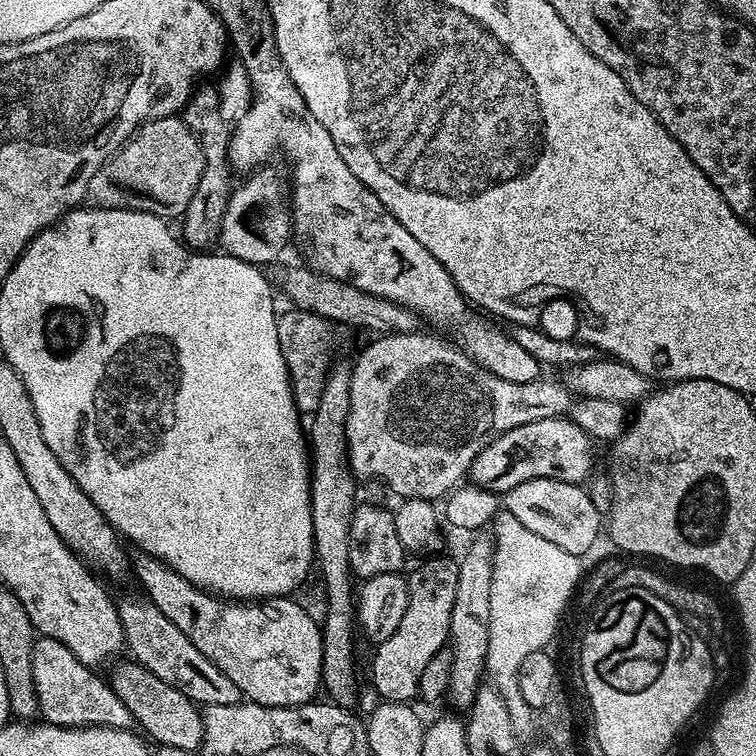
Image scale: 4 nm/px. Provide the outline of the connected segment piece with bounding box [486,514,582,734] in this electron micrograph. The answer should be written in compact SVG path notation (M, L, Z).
M497 515L495 526L486 672L492 687L502 694L506 710L510 710L510 722L514 722L514 730L517 734L524 734L531 728L533 731L534 710L518 690L518 669L529 654L543 652L549 647L548 643L560 624L560 615L582 580L582 560L562 550L562 546L546 542L546 538L534 534L534 530L526 530L526 526L522 526L522 522L513 516Z

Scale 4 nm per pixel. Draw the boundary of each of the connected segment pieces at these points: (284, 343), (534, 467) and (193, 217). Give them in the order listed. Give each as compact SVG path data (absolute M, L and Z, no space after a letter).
M289 307L288 312L281 311L276 317L278 326L278 346L282 346L282 358L286 360L286 370L292 383L292 397L296 409L301 414L316 411L322 386L328 377L328 369L334 363L332 347L336 344L334 325L330 320L323 320L312 312L303 312L301 308Z
M546 418L542 422L526 422L526 426L514 426L514 430L506 430L501 436L494 437L476 456L468 476L473 485L495 494L509 492L514 486L530 482L534 478L554 478L558 482L583 485L592 476L592 447L592 437L587 436L570 418Z
M208 82L197 83L196 87L192 90L191 98L184 103L184 107L182 109L182 118L186 122L188 129L200 140L204 156L204 166L202 178L200 178L198 182L198 188L194 192L194 197L190 200L190 206L188 206L187 210L184 211L184 215L182 217L182 223L184 224L182 226L182 230L180 229L180 234L183 243L187 247L191 248L193 251L201 252L211 249L208 247L212 244L214 246L219 241L218 236L221 230L222 218L234 189L234 183L232 183L234 170L228 158L231 129L224 113L220 109L220 93L217 85L215 83L204 83Z

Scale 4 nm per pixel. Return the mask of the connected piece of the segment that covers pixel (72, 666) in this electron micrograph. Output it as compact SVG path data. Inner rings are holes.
M40 636L32 645L34 656L34 690L38 694L40 716L49 724L66 726L67 728L85 728L86 726L114 726L115 728L132 728L134 721L130 710L126 710L122 700L114 694L107 679L99 675L99 671L86 667L62 642L49 636Z

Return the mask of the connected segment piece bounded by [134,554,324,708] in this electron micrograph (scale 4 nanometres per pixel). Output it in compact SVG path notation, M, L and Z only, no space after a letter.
M145 554L137 555L134 560L134 572L136 568L136 576L140 579L143 595L154 602L154 606L158 606L158 610L162 610L162 614L166 614L166 618L170 618L170 622L174 622L174 626L178 626L178 630L182 630L182 634L186 634L186 638L190 638L190 642L194 642L194 646L198 646L198 650L202 650L202 654L206 654L206 658L210 658L210 662L214 662L214 666L218 666L218 670L222 670L222 674L226 674L226 678L230 678L230 682L234 682L234 686L238 686L241 697L245 701L261 704L267 708L294 708L298 704L307 704L313 699L312 696L322 684L322 650L324 649L324 637L322 628L319 623L312 621L312 616L300 604L295 604L292 598L273 598L271 600L261 600L259 602L229 602L227 599L213 596L203 592L200 588L196 588L190 582L186 582L186 578L182 578L182 574L178 574L173 568L168 567L163 560L148 556Z

